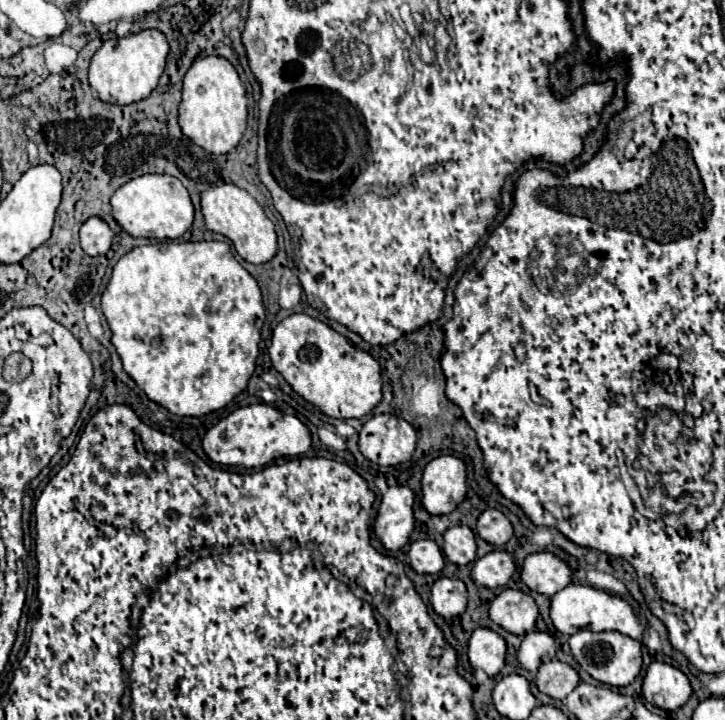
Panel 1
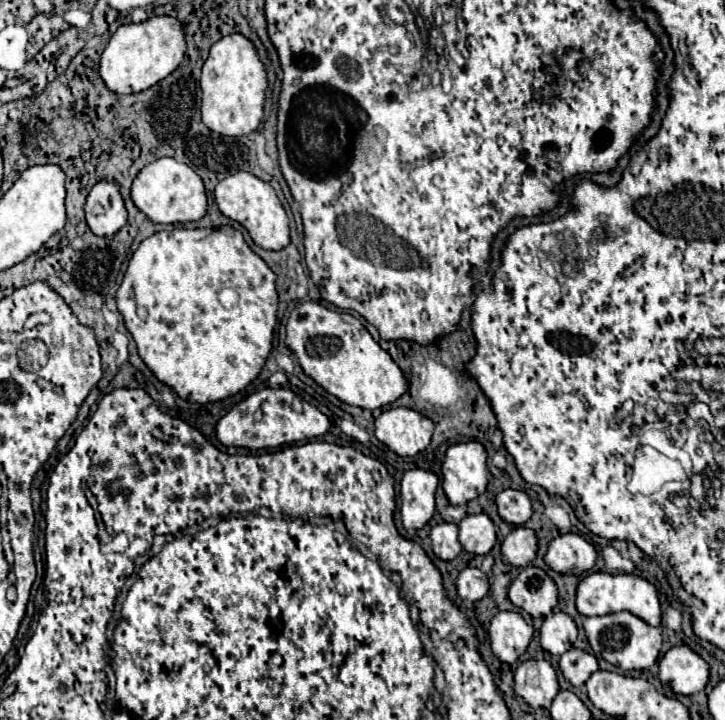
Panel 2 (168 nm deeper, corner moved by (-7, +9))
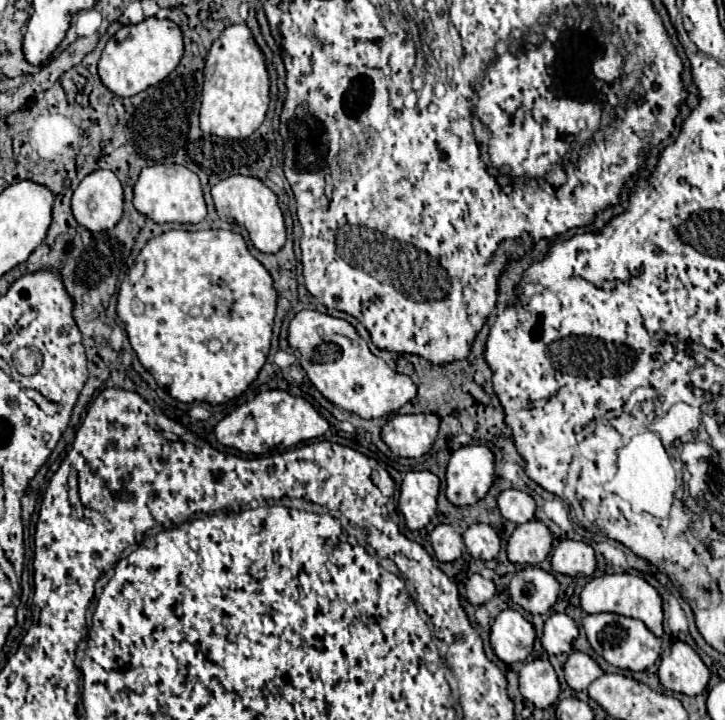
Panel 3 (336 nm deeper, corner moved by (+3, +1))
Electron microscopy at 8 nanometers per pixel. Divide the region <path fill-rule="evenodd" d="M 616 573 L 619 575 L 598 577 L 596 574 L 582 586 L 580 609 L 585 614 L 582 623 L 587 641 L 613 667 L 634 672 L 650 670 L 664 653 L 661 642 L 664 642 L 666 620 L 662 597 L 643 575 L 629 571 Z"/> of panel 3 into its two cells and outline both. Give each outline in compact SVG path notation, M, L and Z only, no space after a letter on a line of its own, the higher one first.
M617 571L619 575L593 576L591 581L582 586L580 592L580 609L584 614L596 615L599 613L615 613L622 617L632 617L645 624L645 627L656 635L663 638L663 627L666 631L665 612L662 604L662 597L658 591L650 585L644 576L638 576L629 571Z
M615 613L585 614L582 620L592 650L613 667L634 672L650 670L664 653L664 649L661 651L661 642L664 639L653 635L642 621Z

